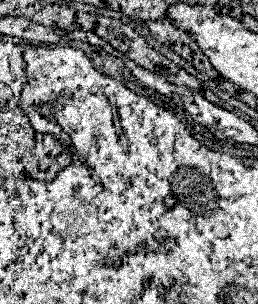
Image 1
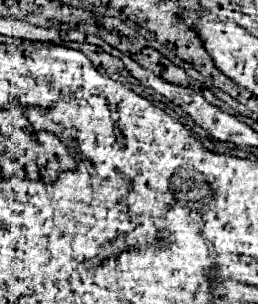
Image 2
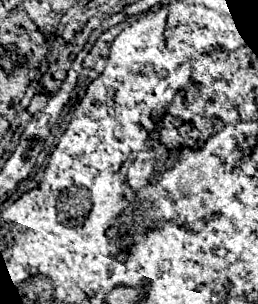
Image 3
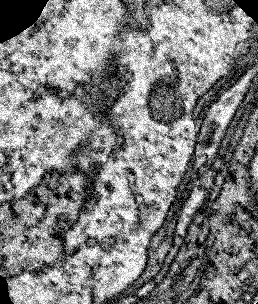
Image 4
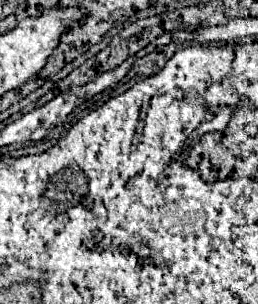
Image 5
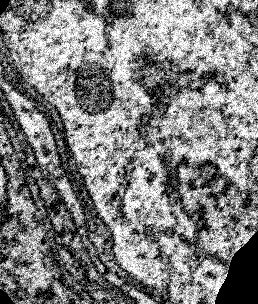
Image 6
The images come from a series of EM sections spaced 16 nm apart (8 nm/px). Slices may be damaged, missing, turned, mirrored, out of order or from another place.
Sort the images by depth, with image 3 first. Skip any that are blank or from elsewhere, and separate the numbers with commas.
3, 4, 6, 2, 5, 1

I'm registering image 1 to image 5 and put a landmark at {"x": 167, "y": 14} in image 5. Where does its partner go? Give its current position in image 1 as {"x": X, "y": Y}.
{"x": 90, "y": 14}

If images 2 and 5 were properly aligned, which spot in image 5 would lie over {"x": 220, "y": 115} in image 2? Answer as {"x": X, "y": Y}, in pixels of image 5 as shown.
{"x": 37, "y": 115}

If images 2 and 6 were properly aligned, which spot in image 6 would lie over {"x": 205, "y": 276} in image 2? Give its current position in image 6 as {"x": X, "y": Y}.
{"x": 126, "y": 6}

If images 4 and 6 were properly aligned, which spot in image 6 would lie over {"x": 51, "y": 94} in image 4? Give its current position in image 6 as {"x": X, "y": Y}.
{"x": 210, "y": 85}

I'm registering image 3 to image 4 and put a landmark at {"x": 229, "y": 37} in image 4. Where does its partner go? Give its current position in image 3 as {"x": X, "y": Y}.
{"x": 32, "y": 250}

